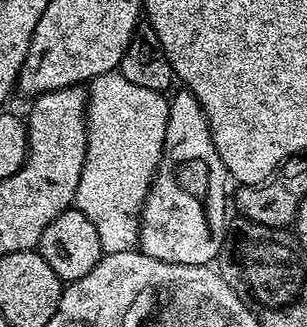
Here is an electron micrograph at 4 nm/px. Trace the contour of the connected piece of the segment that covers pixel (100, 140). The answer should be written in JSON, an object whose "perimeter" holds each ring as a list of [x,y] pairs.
{"perimeter":[[[117,72],[97,76],[86,91],[87,151],[73,206],[89,219],[93,228],[97,228],[104,254],[133,250],[139,245],[139,211],[143,209],[143,201],[163,155],[165,124],[169,120],[168,99],[153,88],[140,88]]]}

